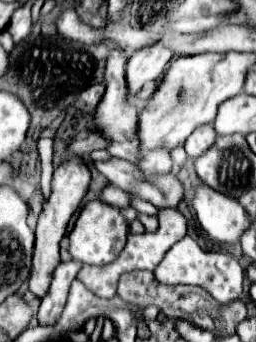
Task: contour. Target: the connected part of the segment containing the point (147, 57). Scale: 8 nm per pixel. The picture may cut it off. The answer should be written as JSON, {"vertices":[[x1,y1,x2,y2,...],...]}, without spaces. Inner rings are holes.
{"vertices":[[163,41,137,49,127,63,127,85,131,95,135,95,143,87,143,83,155,81,163,73,165,65,173,59,173,55,175,53,169,51]]}

